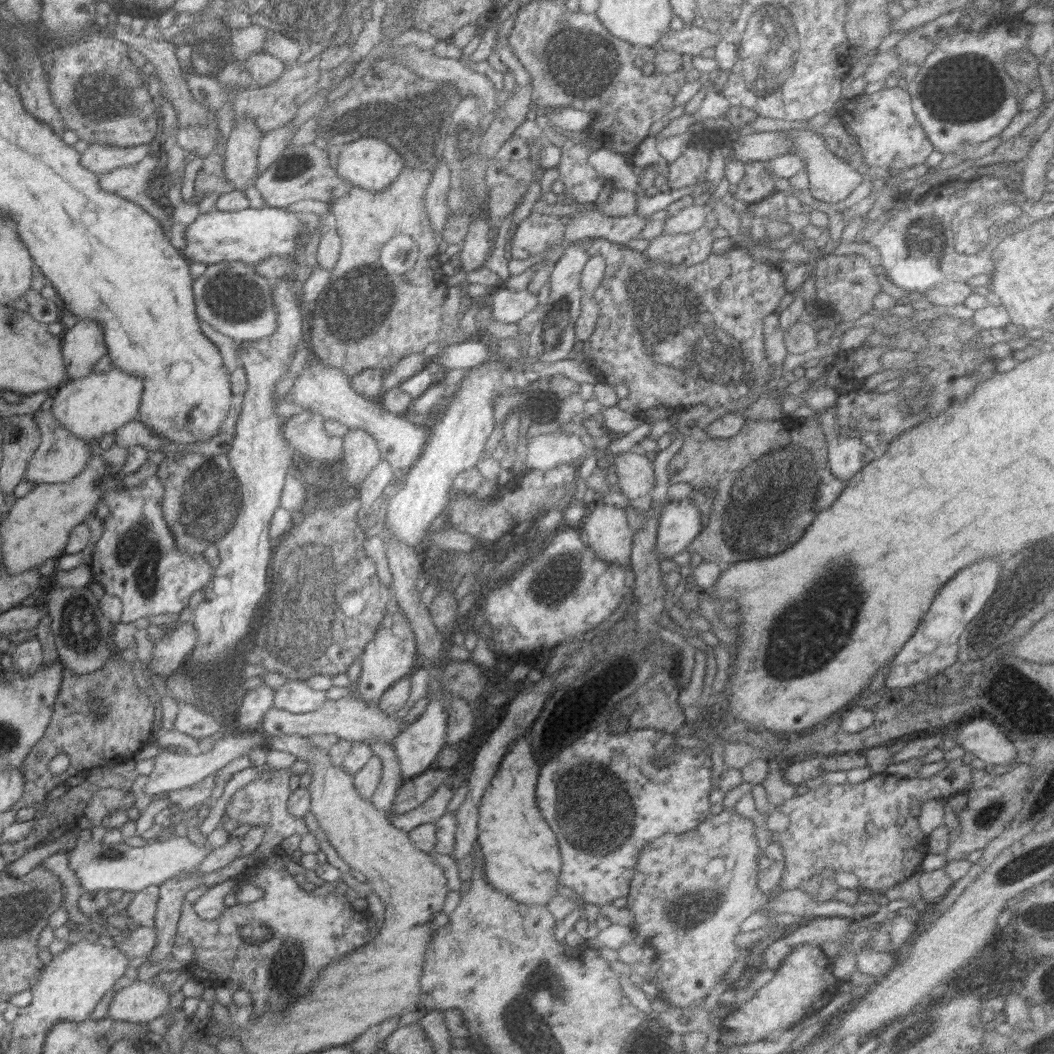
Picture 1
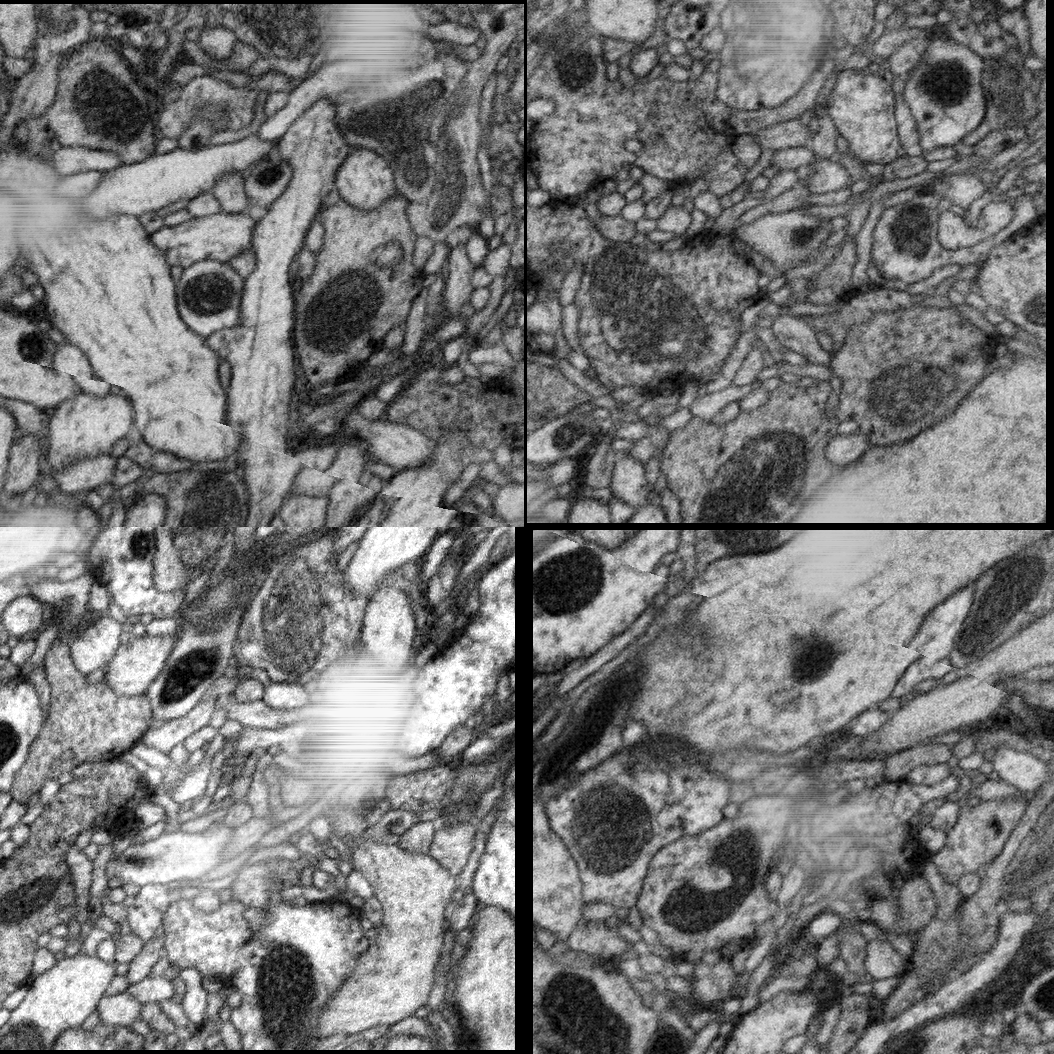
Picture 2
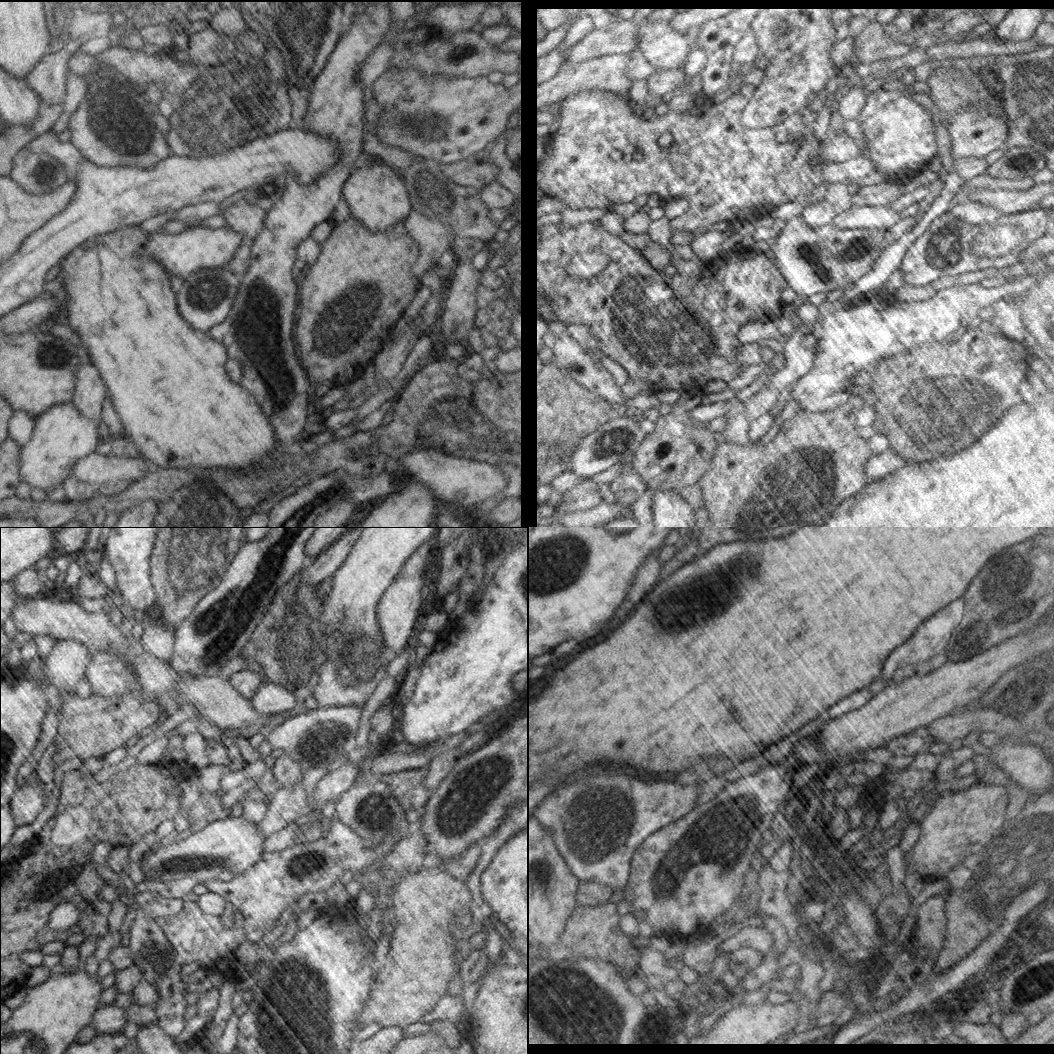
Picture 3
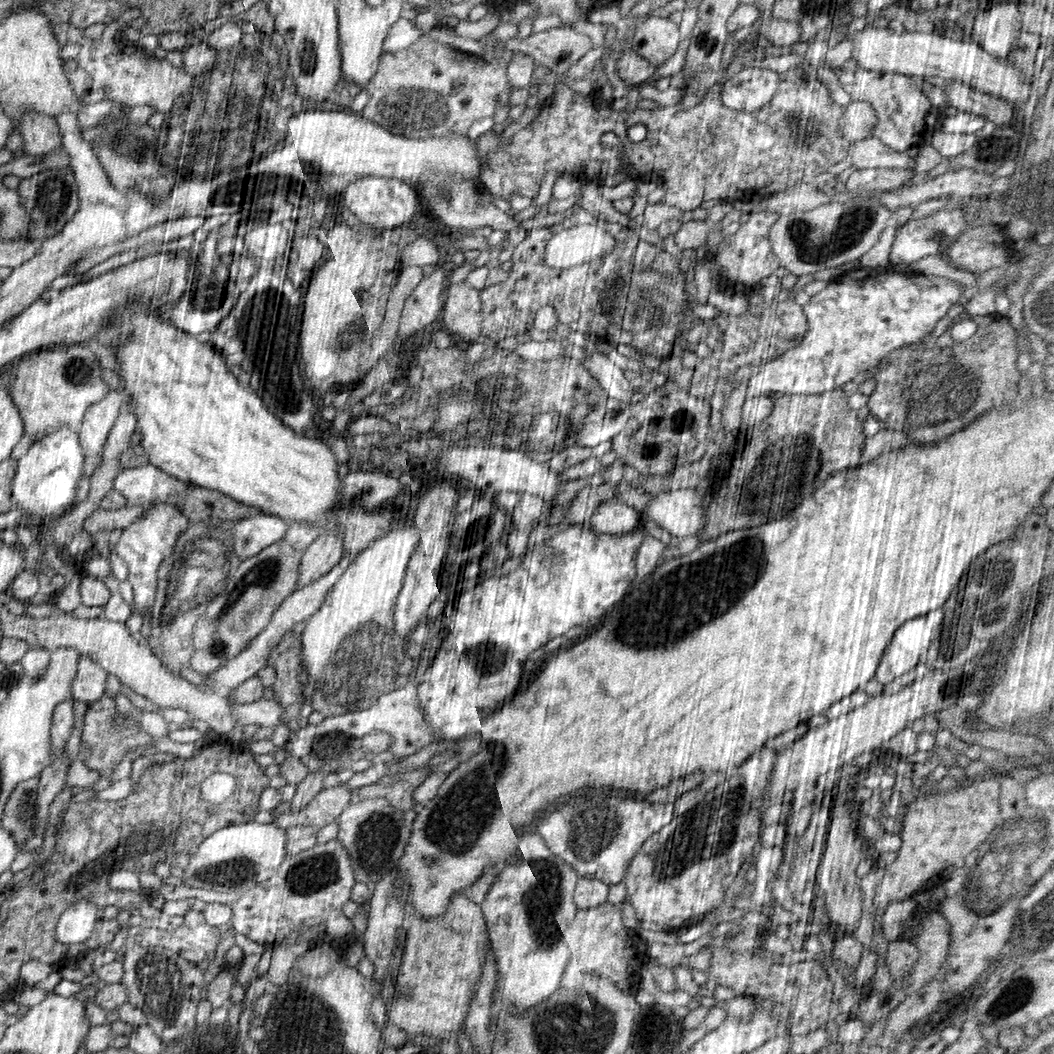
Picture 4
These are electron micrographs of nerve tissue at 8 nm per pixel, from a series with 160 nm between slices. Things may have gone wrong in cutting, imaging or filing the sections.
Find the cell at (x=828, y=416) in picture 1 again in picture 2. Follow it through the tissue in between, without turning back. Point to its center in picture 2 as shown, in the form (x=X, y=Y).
(x=843, y=450)

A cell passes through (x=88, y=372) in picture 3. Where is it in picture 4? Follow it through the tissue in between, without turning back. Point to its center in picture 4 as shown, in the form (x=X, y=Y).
(x=98, y=421)

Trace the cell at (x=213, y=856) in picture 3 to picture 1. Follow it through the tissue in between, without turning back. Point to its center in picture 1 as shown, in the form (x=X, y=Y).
(x=99, y=867)

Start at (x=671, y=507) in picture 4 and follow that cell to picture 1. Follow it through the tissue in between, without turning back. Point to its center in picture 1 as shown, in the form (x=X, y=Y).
(x=635, y=473)

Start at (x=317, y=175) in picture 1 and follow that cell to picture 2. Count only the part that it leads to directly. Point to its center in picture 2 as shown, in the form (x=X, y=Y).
(x=266, y=185)

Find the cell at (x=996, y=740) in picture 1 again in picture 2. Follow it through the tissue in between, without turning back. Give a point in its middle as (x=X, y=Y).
(x=1028, y=773)

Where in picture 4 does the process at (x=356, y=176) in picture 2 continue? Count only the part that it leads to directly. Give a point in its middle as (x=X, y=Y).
(x=379, y=203)

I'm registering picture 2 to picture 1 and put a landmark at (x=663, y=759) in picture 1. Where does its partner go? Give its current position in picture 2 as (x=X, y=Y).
(x=678, y=765)

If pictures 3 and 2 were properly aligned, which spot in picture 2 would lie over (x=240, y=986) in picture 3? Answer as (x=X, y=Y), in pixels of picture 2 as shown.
(x=236, y=984)

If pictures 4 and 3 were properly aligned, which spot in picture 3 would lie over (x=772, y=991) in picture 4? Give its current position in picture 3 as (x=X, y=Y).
(x=778, y=991)

